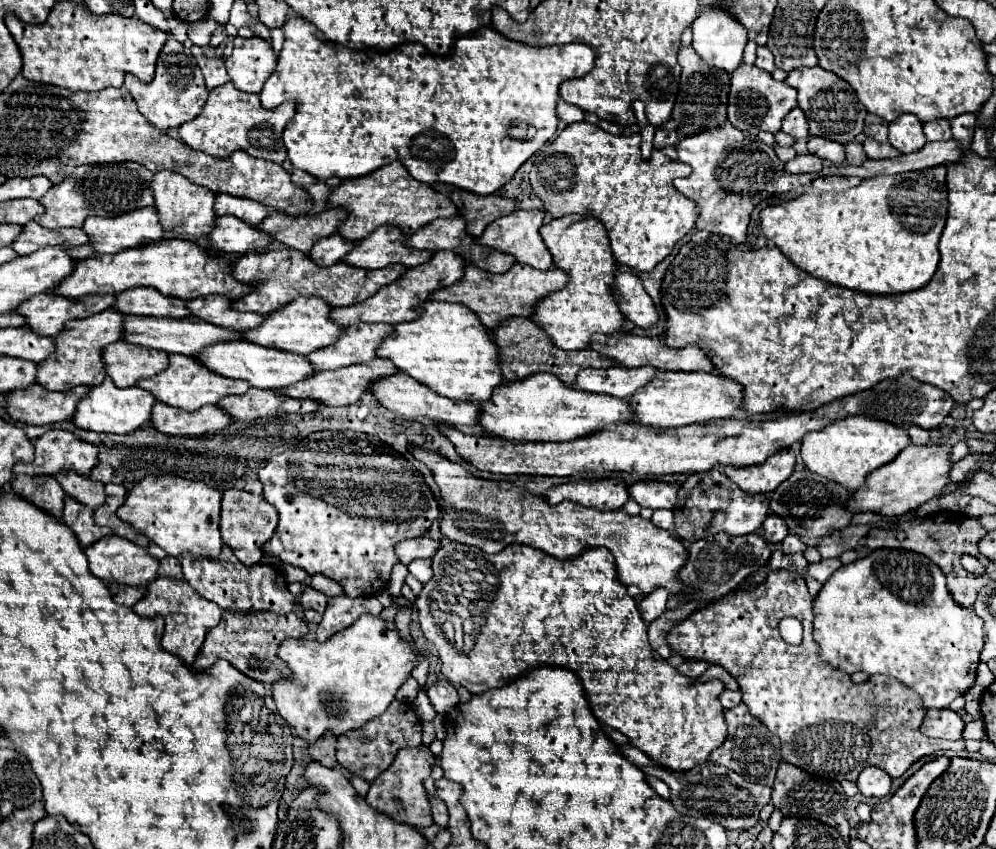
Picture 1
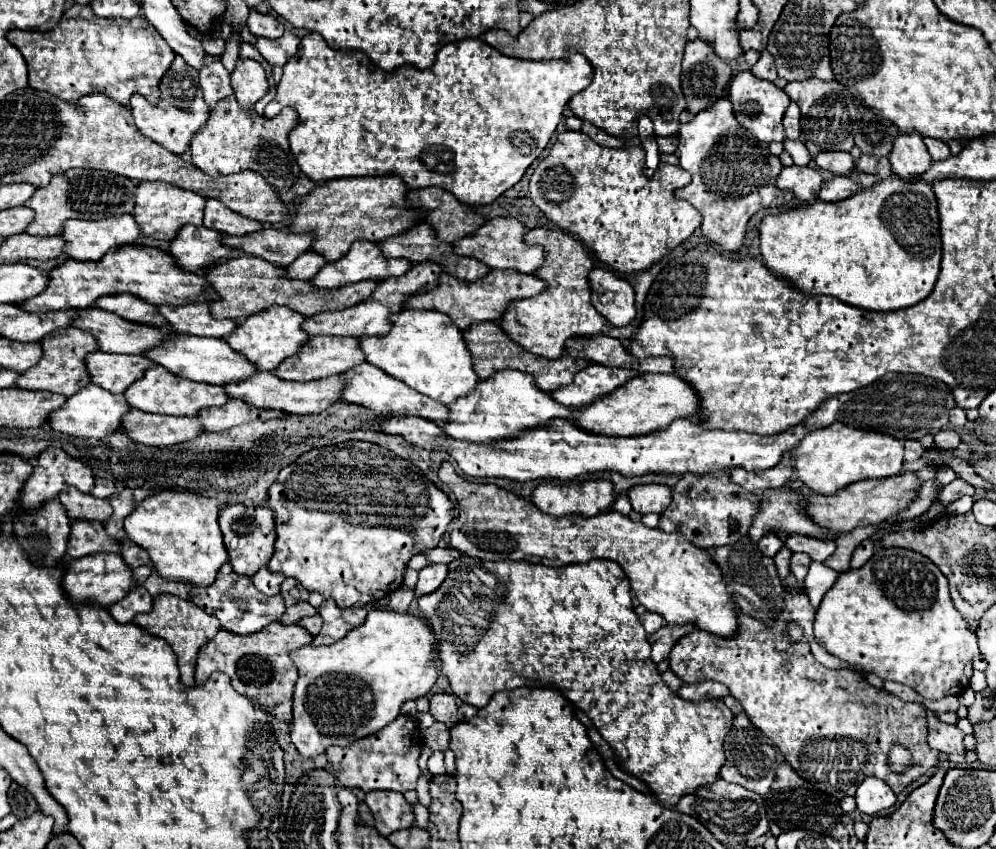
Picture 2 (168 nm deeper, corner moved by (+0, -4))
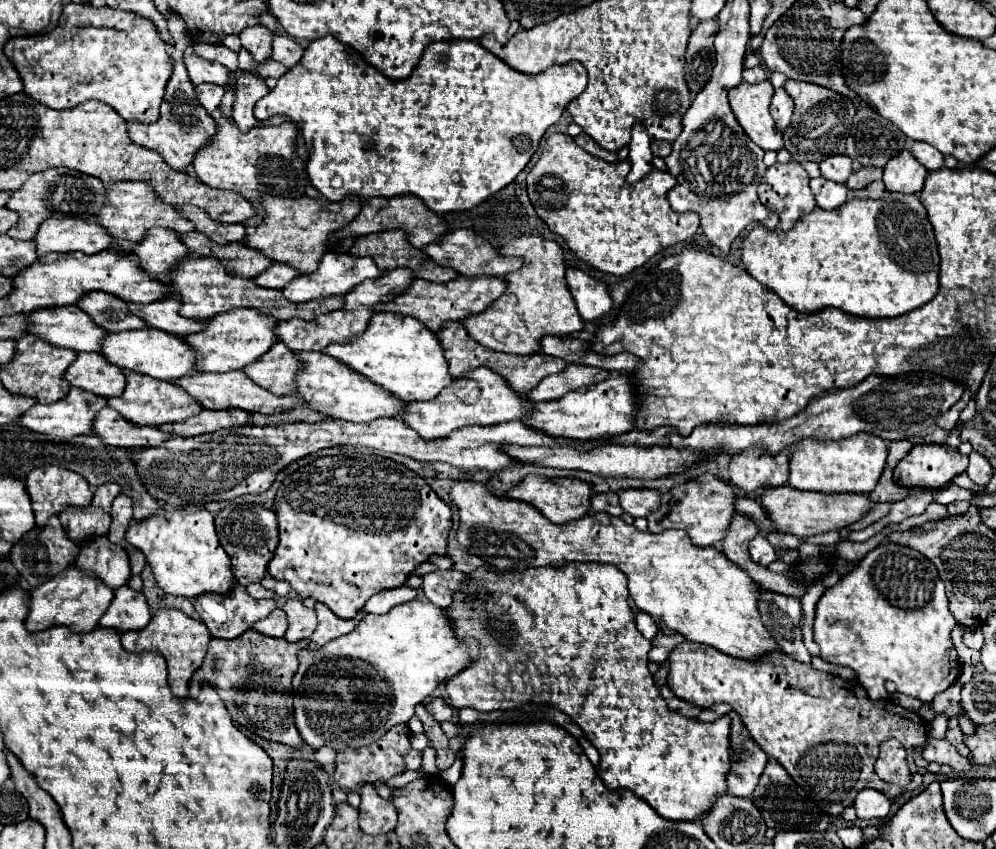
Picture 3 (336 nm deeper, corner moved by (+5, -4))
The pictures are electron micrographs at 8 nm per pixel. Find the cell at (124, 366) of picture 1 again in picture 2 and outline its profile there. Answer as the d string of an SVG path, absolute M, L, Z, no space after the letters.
M95 351L87 355L87 371L99 387L111 393L125 393L125 389L143 377L143 371L155 367L145 355L117 355Z

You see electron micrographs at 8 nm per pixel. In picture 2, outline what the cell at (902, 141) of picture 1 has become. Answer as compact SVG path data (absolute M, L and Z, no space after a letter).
M917 131L901 133L895 137L889 161L893 173L899 175L901 179L919 177L931 165L931 157L927 155L923 137Z

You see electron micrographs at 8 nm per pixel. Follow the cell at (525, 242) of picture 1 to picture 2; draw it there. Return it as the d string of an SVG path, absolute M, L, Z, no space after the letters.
M497 217L481 225L473 235L467 235L461 241L457 241L453 247L455 247L455 253L475 257L481 263L489 265L491 269L517 269L523 273L535 273L539 265L543 265L543 247L527 245L525 233L527 233L527 227L519 219Z

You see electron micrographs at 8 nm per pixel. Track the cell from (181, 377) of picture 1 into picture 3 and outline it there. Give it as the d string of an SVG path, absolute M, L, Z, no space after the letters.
M124 371L124 375L126 375L124 393L120 397L108 399L108 405L112 409L116 409L130 423L158 427L162 423L180 423L180 421L184 421L188 417L194 417L202 411L202 407L194 399L190 399L190 395L186 395L186 391L182 391L180 387L176 387L168 381L150 379L146 375L134 373L134 371Z

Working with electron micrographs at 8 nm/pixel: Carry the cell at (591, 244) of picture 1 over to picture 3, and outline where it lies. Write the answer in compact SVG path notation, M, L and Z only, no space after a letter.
M528 235L512 239L508 245L500 247L498 253L502 257L522 257L522 269L504 277L504 295L486 307L486 311L462 319L462 327L474 337L474 341L500 353L532 355L540 351L538 339L542 335L570 335L582 331L584 321L578 315L572 293L566 285L566 265L558 243Z

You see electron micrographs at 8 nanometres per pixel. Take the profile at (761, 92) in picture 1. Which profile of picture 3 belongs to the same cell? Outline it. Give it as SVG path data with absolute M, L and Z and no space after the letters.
M768 79L754 85L742 81L728 93L736 121L740 123L744 133L764 151L782 149L782 135L776 133L774 119L770 115L772 95L774 87Z

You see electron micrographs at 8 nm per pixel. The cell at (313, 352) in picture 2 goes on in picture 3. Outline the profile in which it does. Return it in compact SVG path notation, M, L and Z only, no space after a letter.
M280 341L274 343L274 347L266 355L262 355L262 359L246 365L242 371L248 379L252 379L256 385L274 395L294 395L298 359Z

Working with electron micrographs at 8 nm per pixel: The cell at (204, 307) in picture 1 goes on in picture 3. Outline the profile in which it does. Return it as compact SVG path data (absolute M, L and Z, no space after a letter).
M174 295L148 303L148 305L136 305L136 303L128 303L128 309L138 315L140 319L146 321L148 327L152 329L160 329L166 331L170 335L178 335L178 337L186 337L190 333L196 333L204 327L204 323L194 321L194 319L186 319L180 317L178 313L178 299Z

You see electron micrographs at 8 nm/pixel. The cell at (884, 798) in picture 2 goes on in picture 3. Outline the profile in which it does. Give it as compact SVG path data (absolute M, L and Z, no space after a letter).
M864 789L862 793L858 793L858 797L854 801L858 819L866 819L866 821L868 819L884 819L890 811L890 805L892 805L892 801L874 789Z

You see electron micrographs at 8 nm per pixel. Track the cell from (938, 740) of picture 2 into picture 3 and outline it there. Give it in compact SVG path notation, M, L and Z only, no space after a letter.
M930 739L928 741L928 747L924 749L924 753L922 753L922 757L926 759L926 761L936 761L936 763L940 763L940 765L950 765L954 771L958 771L958 773L966 773L966 771L970 771L972 769L972 765L970 765L970 761L966 759L966 757L962 757L958 751L956 751L956 747L952 747L946 739Z

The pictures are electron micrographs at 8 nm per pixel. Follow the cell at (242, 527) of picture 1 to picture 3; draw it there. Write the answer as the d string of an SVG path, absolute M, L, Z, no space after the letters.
M238 505L238 507L224 507L216 515L216 533L220 545L232 559L232 573L240 585L258 583L264 579L270 559L278 547L278 519L272 509L264 509L262 505Z

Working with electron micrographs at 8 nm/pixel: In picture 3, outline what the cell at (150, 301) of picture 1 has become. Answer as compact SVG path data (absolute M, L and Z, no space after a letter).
M90 291L76 303L90 319L106 329L108 333L114 331L130 331L130 329L144 329L146 323L132 315L126 309L126 303L114 295L106 295L102 291Z

